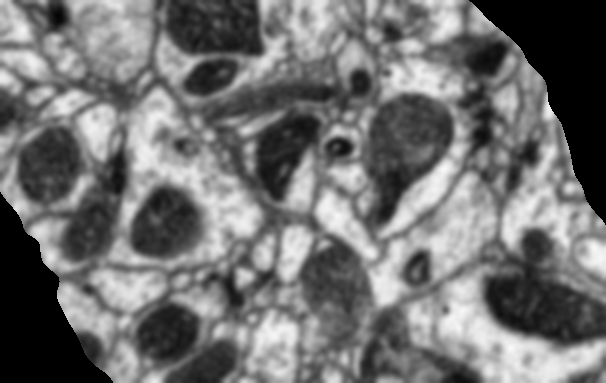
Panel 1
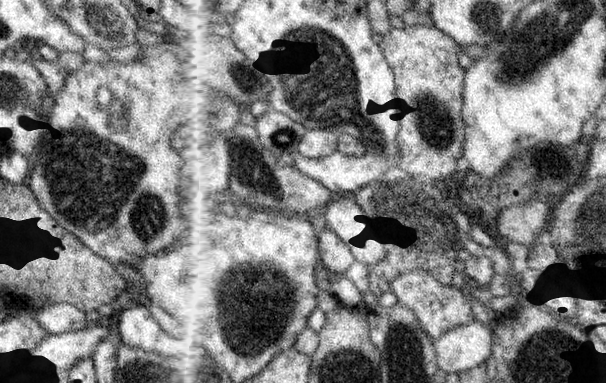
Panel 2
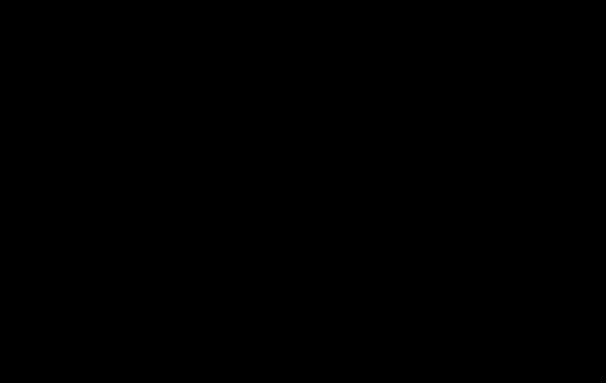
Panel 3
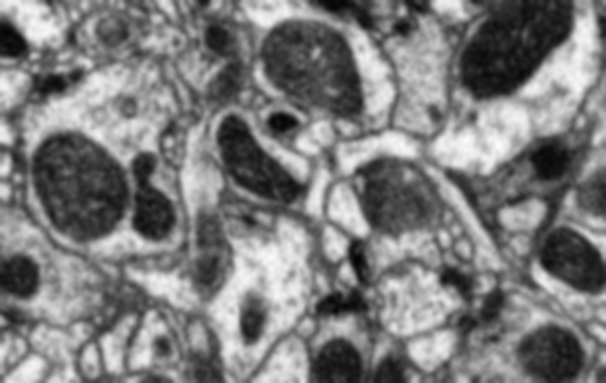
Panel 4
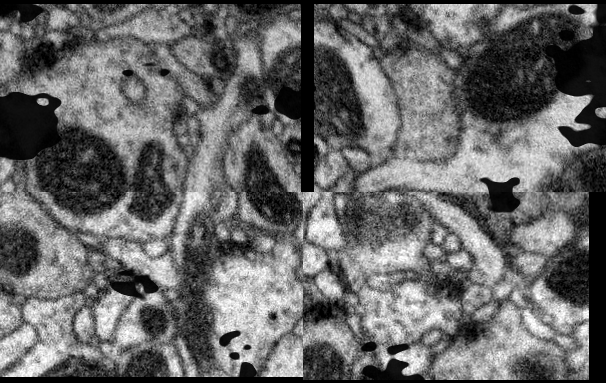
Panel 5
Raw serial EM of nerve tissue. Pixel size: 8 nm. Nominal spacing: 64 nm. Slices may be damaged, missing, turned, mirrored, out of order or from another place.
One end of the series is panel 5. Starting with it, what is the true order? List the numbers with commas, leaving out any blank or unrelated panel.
5, 4, 1, 2

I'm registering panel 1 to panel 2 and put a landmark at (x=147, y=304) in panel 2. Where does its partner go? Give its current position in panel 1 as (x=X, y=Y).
(x=123, y=113)

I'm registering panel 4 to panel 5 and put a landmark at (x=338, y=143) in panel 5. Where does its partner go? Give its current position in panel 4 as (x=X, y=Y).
(x=326, y=112)

